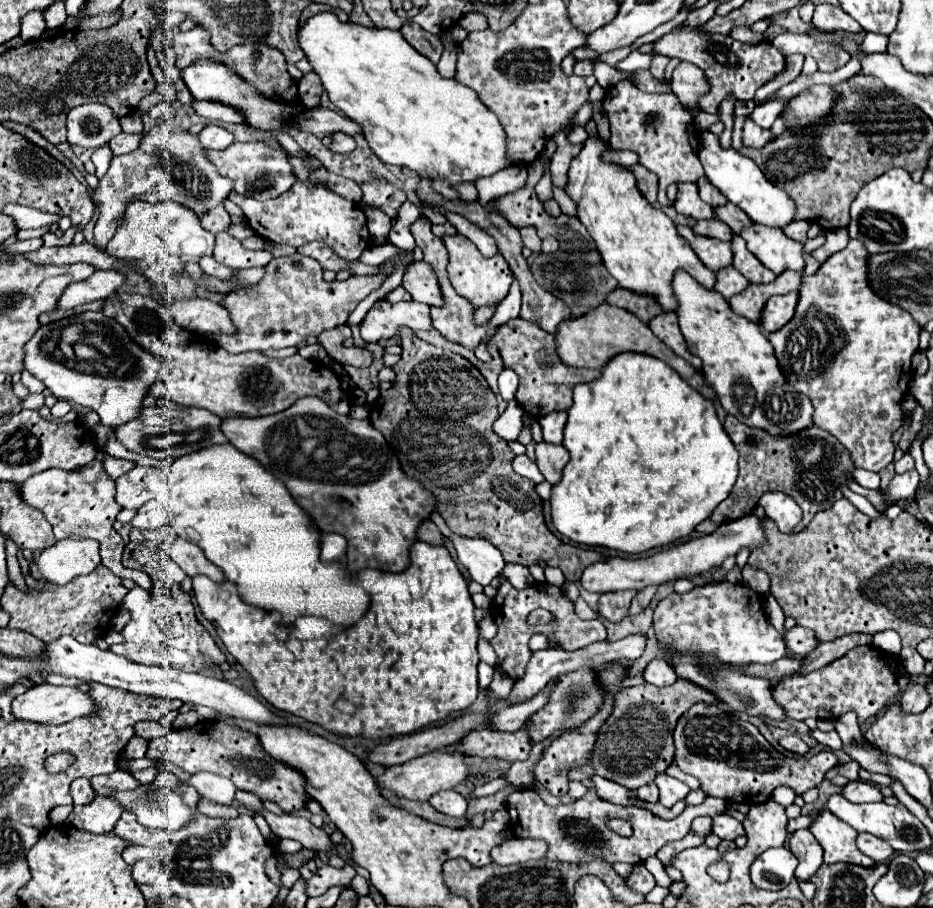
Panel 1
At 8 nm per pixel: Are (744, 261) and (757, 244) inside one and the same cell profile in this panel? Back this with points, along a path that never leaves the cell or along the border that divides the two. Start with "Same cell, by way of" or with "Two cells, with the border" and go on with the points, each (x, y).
Two cells, with the border (739, 235), (746, 241), (748, 250), (768, 270), (777, 275)

